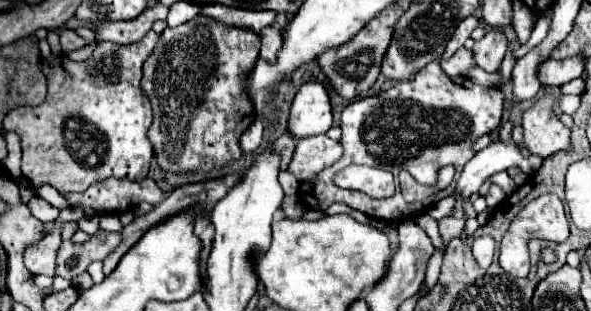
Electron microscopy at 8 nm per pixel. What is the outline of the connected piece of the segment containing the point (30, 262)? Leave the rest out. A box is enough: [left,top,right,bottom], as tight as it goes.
[25,234,57,276]

